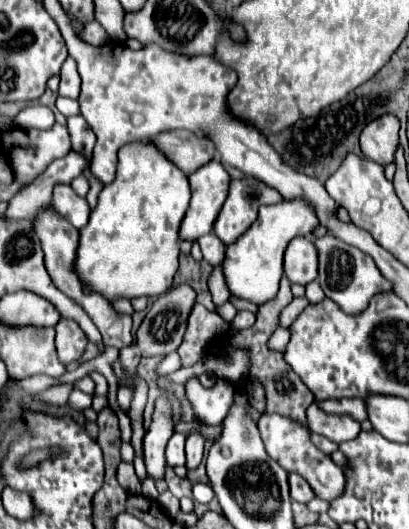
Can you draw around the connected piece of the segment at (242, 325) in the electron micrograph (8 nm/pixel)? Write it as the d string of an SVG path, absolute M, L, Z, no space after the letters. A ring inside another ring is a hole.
M240 310L240 312L234 316L232 326L238 328L238 330L246 330L246 328L250 328L250 326L254 324L254 320L256 320L256 316L254 316L252 312L248 312L248 310Z

